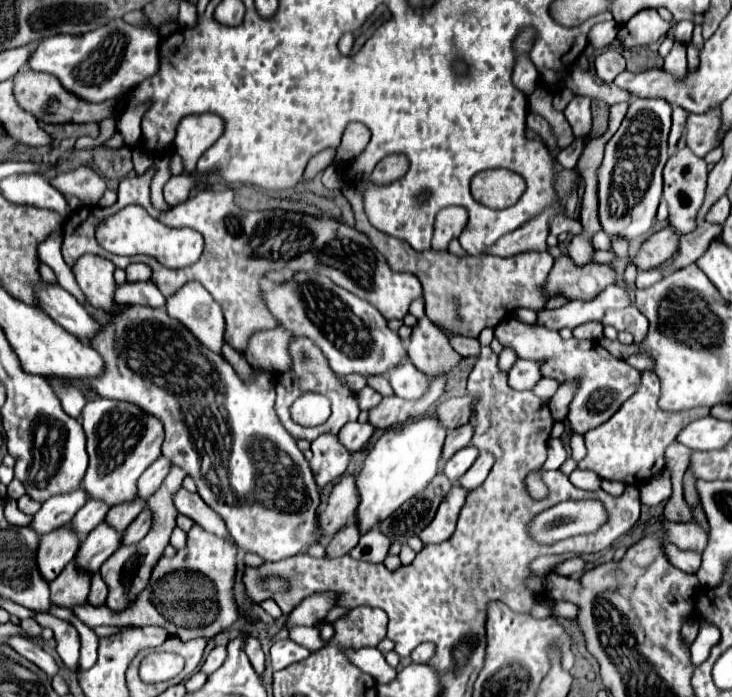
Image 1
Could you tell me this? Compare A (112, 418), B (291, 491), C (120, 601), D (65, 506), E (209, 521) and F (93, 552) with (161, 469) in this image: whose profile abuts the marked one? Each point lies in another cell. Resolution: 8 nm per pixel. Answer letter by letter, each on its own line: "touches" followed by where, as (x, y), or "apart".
A: touches (143, 472)
B: touches (168, 459)
C: touches (161, 483)
D: apart
E: apart
F: apart

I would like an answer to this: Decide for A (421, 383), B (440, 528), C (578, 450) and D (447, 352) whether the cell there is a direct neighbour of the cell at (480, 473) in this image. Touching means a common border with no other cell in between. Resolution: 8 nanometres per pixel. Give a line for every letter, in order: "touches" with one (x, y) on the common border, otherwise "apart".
A: apart
B: touches (462, 486)
C: apart
D: apart

